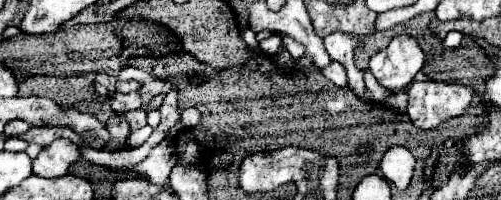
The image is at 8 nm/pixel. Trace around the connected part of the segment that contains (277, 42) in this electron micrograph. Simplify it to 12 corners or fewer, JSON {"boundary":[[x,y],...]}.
{"boundary":[[274,34],[259,42],[260,49],[275,55],[281,48],[281,39]]}

